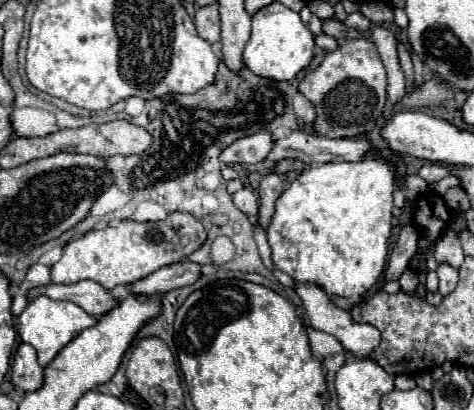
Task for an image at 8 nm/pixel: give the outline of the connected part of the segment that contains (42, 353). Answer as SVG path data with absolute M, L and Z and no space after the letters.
M41 294L39 298L31 300L27 304L27 308L21 312L21 316L17 318L17 334L21 336L21 340L25 344L31 344L37 350L39 356L39 364L45 368L57 354L61 348L65 348L79 332L83 332L85 328L91 328L97 324L97 318L89 316L83 308L79 308L73 302L59 302L59 300L51 300L45 294Z

